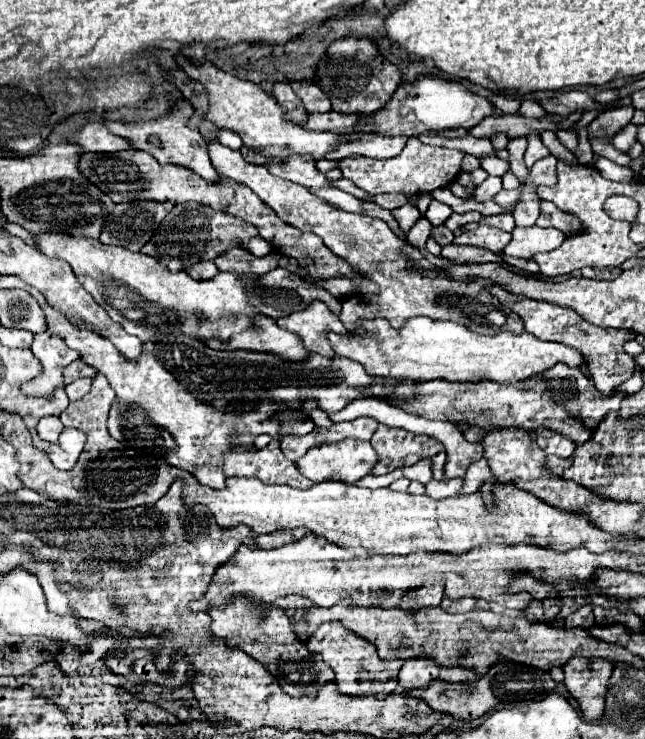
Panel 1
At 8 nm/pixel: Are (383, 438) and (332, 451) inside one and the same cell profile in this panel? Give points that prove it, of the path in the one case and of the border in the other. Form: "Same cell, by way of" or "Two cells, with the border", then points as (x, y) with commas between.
Two cells, with the border (370, 441), (373, 450), (375, 450), (376, 455), (378, 456), (378, 460), (376, 461), (374, 468), (371, 470), (371, 473)

